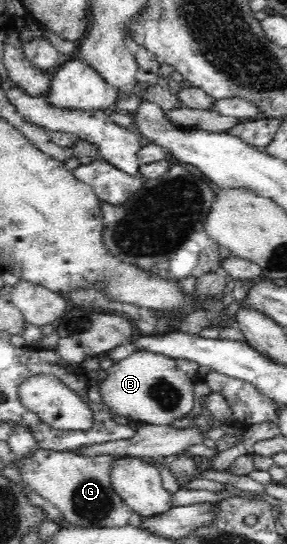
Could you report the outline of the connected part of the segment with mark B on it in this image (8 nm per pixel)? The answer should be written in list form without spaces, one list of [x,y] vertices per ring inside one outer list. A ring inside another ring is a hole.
[[[138,349],[114,362],[106,379],[98,384],[99,395],[112,414],[128,419],[130,424],[171,425],[177,419],[189,417],[195,407],[195,384],[191,377],[176,368],[171,357]]]

